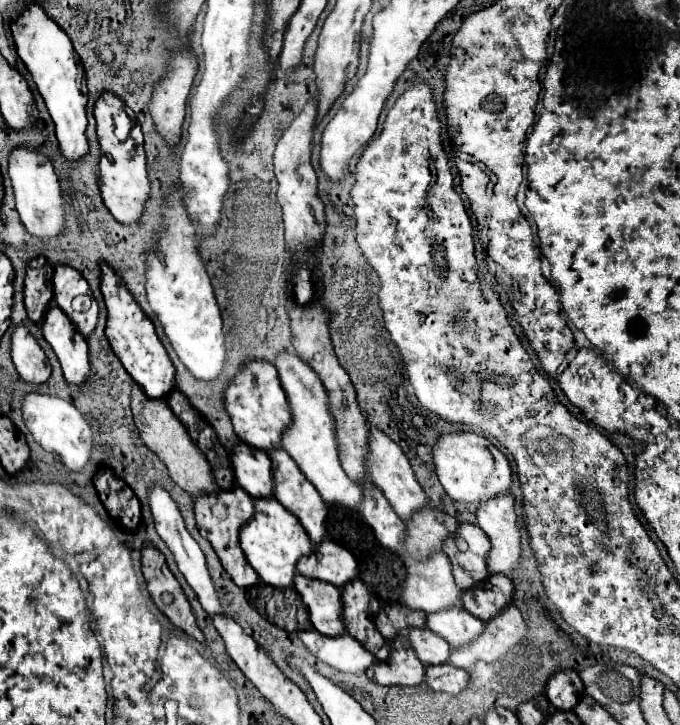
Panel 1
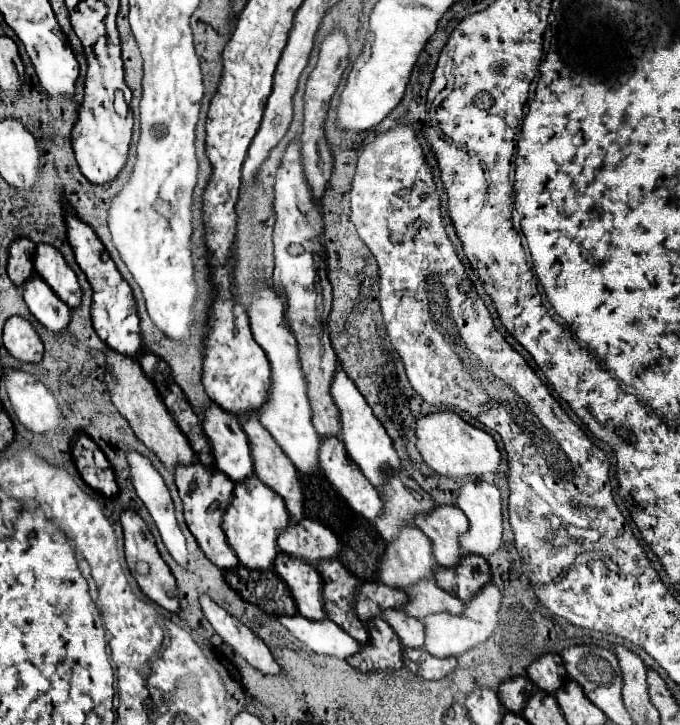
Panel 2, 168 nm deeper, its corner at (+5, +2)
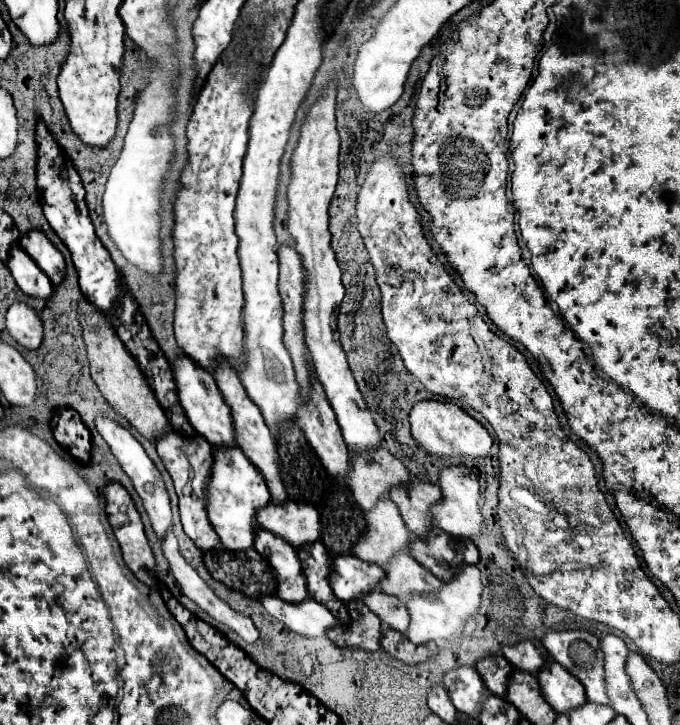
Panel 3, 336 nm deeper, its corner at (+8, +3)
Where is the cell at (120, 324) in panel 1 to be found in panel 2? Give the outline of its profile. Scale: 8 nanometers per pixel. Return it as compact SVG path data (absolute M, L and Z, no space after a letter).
M63 200L63 216L65 216L65 226L67 226L67 238L69 238L69 244L75 252L75 260L77 260L79 268L85 272L85 276L93 288L93 304L91 304L93 328L97 330L99 338L109 348L113 348L121 354L127 354L131 358L137 358L143 346L141 346L137 306L135 306L135 298L131 294L129 284L119 274L115 262L111 260L109 252L105 250L103 242L97 238L93 228L77 218L73 206L67 200Z

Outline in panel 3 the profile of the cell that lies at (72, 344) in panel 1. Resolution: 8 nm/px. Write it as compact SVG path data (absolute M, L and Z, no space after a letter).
M14 245L10 251L10 261L8 261L8 269L16 281L16 285L34 299L42 299L48 301L54 293L54 287L50 283L50 279L40 271L40 267L28 257L28 253Z

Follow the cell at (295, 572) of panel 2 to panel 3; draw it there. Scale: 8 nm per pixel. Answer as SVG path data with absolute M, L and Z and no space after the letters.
M256 529L256 543L254 549L260 551L260 555L272 565L276 571L276 581L278 581L278 597L288 601L288 603L300 603L300 599L308 599L308 587L306 587L306 577L302 573L302 563L298 559L298 553L294 547L288 547L284 539L270 535L264 529Z

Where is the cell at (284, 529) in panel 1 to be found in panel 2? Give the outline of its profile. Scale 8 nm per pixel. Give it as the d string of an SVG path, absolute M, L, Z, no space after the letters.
M251 476L251 480L241 480L235 484L233 500L223 514L221 528L239 562L251 570L263 570L273 564L273 558L279 552L277 536L287 524L289 516L283 498L277 492L271 492L271 488L267 488L257 476Z

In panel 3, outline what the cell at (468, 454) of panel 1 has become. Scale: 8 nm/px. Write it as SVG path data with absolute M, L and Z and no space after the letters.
M420 401L410 411L410 425L412 437L420 443L420 447L426 453L436 455L440 459L458 459L458 457L482 459L492 449L492 437L488 435L488 431L454 403Z

